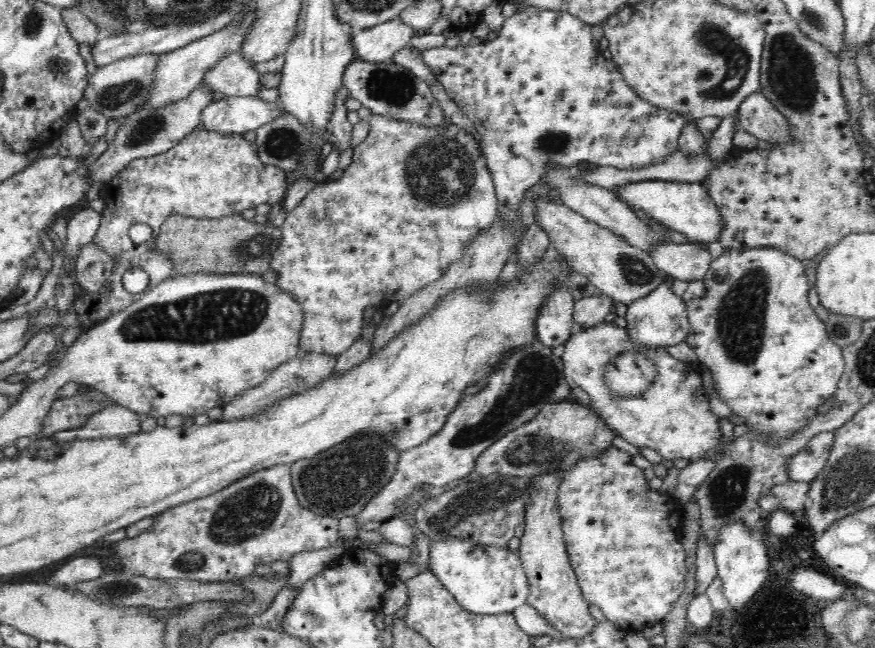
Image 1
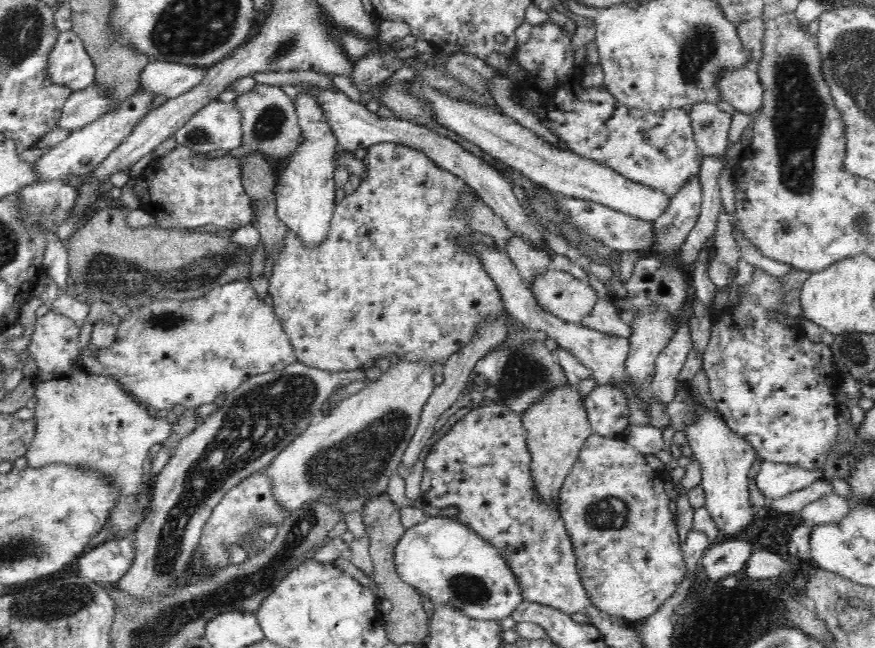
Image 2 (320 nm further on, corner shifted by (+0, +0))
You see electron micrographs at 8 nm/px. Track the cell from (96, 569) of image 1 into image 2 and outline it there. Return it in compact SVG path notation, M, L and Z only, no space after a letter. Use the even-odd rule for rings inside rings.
M132 537L107 540L80 556L80 576L117 584L133 561Z

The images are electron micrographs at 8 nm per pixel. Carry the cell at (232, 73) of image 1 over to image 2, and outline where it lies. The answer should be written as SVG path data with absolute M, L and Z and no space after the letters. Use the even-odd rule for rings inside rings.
M151 59L142 70L140 86L154 91L156 96L176 98L200 84L206 76L207 69L205 66L182 65Z

